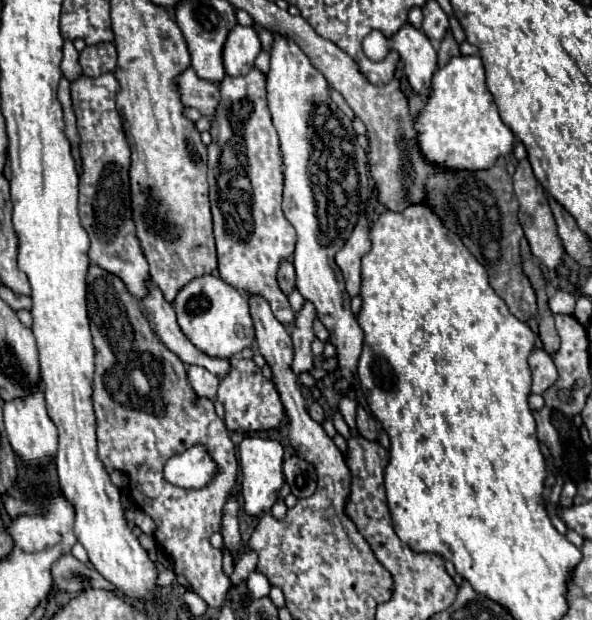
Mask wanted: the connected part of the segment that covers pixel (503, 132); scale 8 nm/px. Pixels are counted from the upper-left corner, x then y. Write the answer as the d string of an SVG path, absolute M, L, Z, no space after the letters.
M478 55L454 57L432 77L432 87L414 119L420 155L446 171L478 171L494 167L500 155L514 147L514 133L498 115L498 107L486 87L484 67Z

